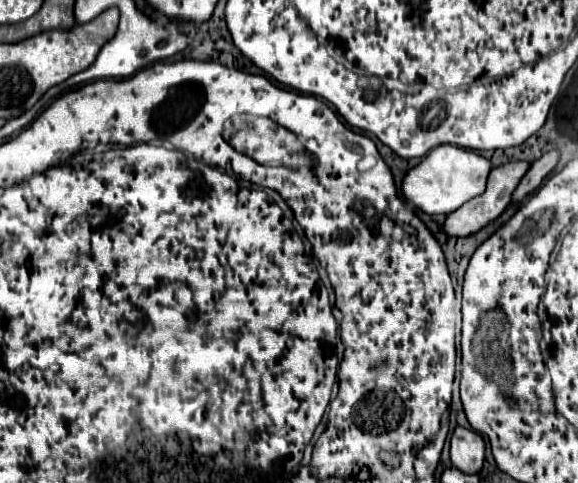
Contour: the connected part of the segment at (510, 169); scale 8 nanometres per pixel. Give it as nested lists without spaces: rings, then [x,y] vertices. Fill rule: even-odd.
[[[518,160],[518,162],[508,162],[504,166],[498,166],[490,172],[490,178],[488,178],[488,186],[486,186],[486,192],[480,194],[478,198],[472,198],[468,200],[466,204],[462,204],[458,210],[454,210],[452,214],[448,214],[446,218],[446,224],[444,224],[444,230],[446,234],[450,236],[470,236],[478,230],[482,230],[488,222],[492,222],[494,218],[498,218],[504,208],[512,202],[512,192],[514,188],[520,184],[522,176],[528,172],[532,162],[526,162],[526,160]]]

